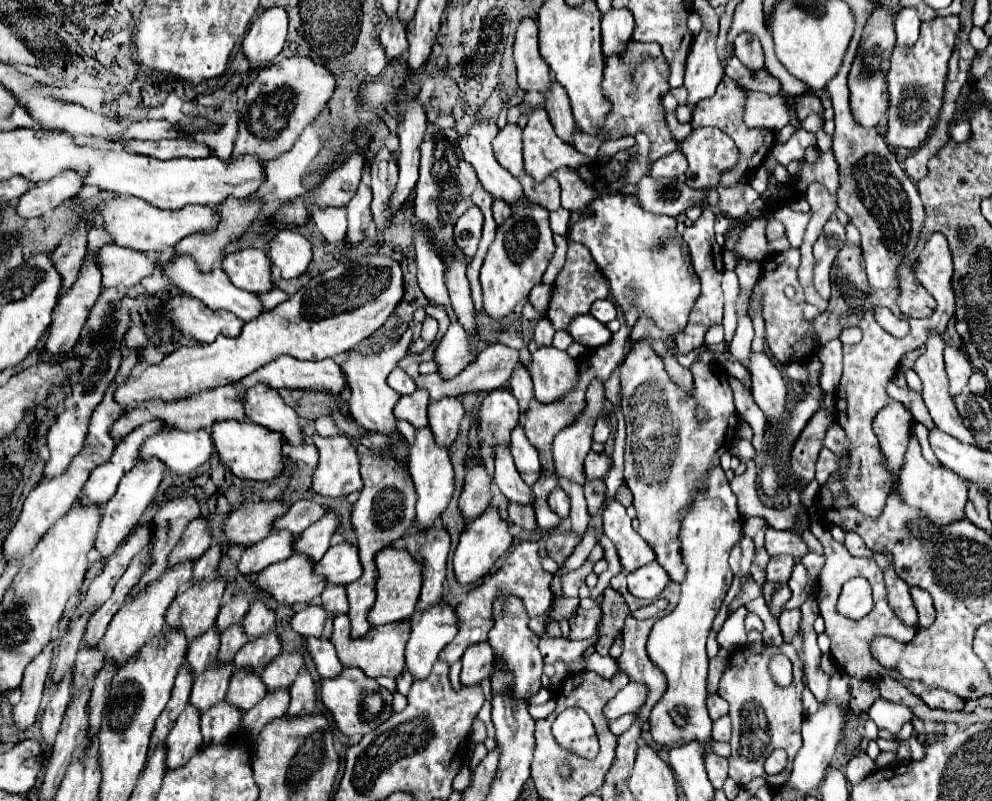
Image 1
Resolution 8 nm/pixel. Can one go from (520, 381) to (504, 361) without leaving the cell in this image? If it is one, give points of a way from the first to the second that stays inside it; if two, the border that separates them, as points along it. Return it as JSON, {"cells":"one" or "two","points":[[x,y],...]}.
{"cells":"two","points":[[508,385],[510,377],[512,376],[512,371],[515,369],[515,366],[520,362]]}

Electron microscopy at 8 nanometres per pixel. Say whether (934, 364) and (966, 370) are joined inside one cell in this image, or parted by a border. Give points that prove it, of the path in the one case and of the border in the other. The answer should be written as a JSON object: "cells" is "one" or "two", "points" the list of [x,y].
{"cells":"two","points":[[946,346],[943,352],[943,358],[945,363],[945,370],[949,379],[949,392],[953,398]]}

